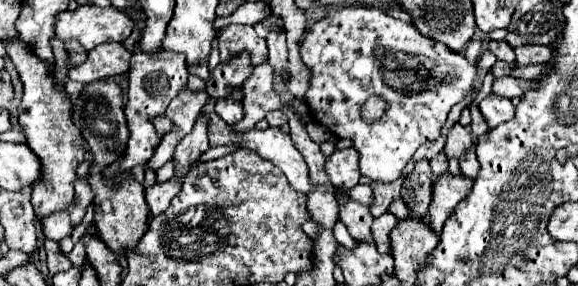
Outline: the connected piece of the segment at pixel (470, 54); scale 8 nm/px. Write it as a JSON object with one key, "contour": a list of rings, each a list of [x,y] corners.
{"contour":[[[479,39],[479,41],[471,41],[471,43],[467,43],[467,47],[465,47],[465,51],[463,51],[463,53],[465,53],[465,59],[475,63],[475,61],[479,59],[479,55],[483,53],[483,47],[481,47],[481,45],[483,45],[481,39]]]}

